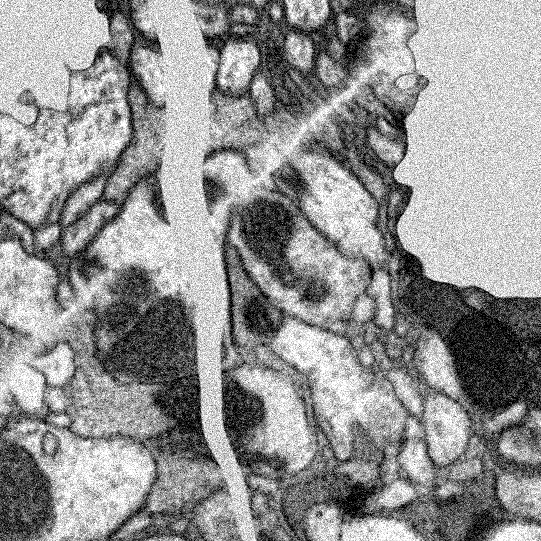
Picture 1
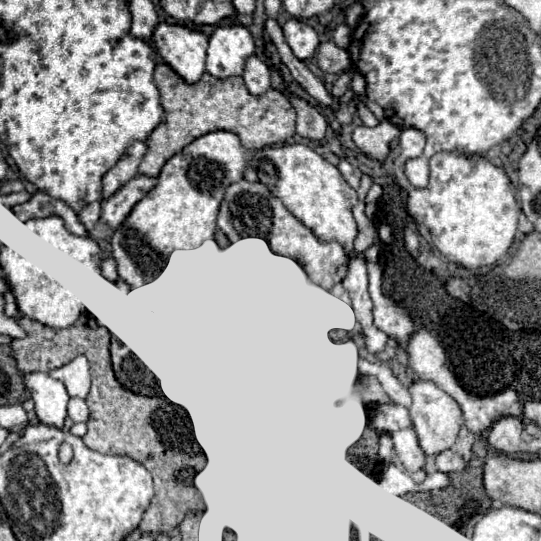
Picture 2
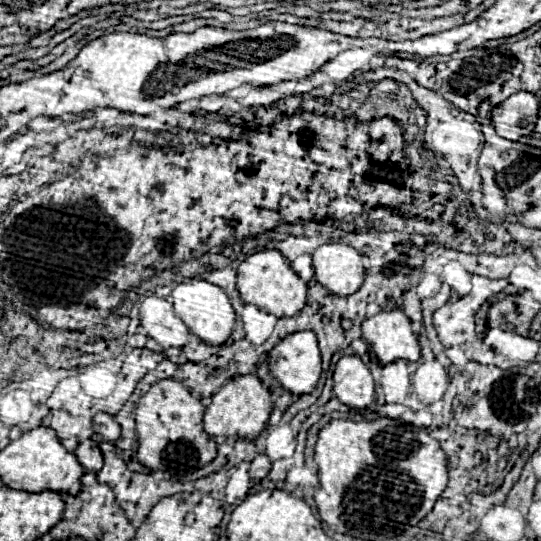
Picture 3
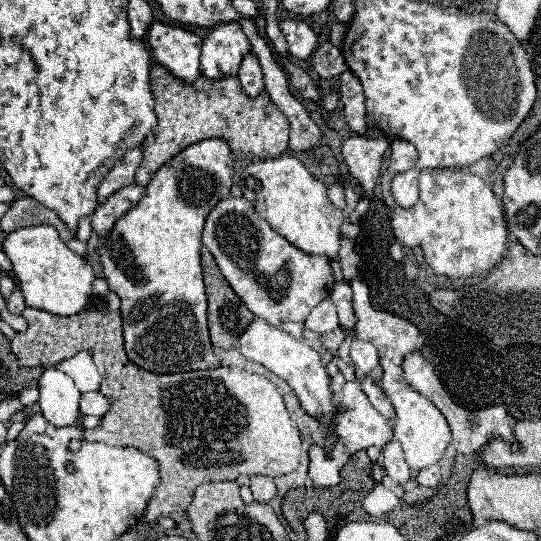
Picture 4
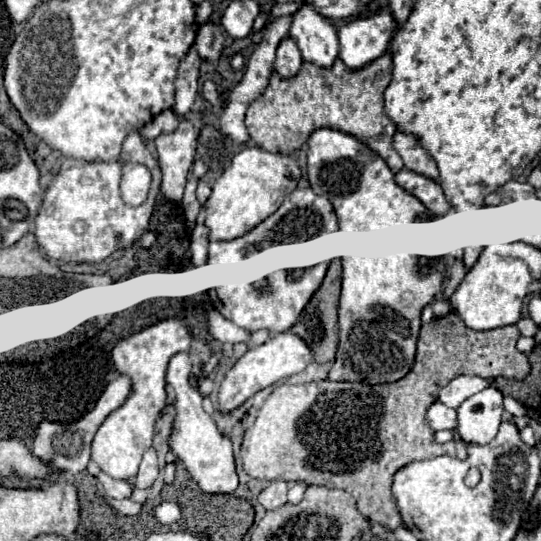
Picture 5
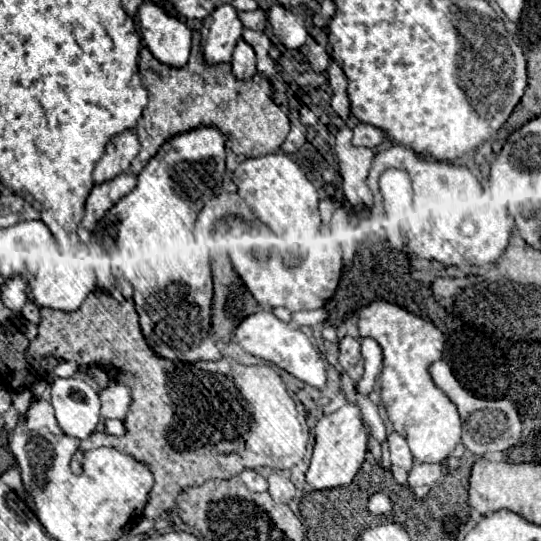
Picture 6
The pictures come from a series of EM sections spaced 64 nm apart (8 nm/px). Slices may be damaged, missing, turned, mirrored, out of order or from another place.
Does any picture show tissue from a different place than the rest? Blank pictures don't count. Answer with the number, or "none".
3

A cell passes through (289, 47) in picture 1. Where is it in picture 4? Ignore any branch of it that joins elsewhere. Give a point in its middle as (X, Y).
(301, 41)

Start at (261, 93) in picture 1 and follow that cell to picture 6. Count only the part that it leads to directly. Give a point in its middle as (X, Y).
(244, 64)

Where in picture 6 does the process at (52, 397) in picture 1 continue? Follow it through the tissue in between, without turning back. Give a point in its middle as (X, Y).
(115, 401)

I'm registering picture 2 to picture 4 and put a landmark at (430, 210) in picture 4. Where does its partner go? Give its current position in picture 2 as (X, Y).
(442, 192)

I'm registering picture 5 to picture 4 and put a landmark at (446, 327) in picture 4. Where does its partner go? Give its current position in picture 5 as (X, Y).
(97, 344)

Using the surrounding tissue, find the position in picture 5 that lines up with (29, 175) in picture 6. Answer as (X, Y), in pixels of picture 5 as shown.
(501, 161)

